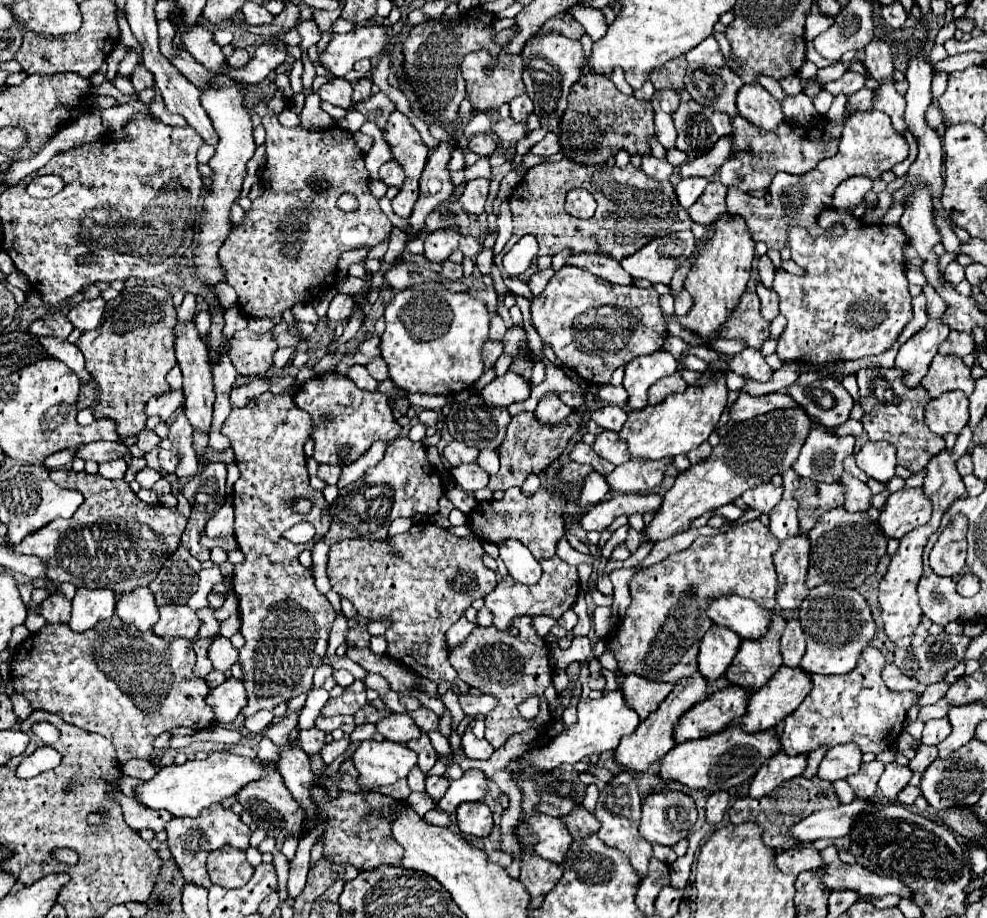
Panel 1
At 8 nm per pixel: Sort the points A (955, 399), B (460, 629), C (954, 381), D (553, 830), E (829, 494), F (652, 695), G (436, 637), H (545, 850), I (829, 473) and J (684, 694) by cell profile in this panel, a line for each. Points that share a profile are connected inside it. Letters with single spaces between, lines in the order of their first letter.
A
B
C
D H
E
F
G
I
J

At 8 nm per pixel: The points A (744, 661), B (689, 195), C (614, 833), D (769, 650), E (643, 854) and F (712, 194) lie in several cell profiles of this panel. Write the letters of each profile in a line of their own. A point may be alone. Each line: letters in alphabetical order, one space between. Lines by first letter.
A D
B
C E
F

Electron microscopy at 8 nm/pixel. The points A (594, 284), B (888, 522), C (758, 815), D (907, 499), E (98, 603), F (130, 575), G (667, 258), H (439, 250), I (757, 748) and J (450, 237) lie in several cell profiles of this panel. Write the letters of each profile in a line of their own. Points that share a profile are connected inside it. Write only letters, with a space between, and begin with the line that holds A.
A
B D
C
E
F
G
H J
I

